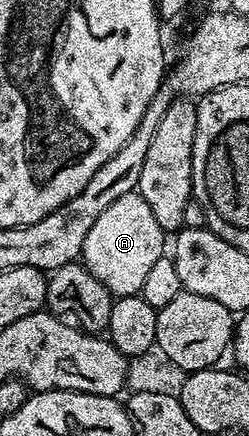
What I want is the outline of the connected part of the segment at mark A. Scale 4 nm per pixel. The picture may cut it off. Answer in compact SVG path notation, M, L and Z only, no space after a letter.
M137 191L124 194L96 218L88 238L84 238L81 263L110 292L111 297L137 296L141 293L146 275L150 273L156 258L164 255L168 248L168 236L160 222L152 215L148 202Z

